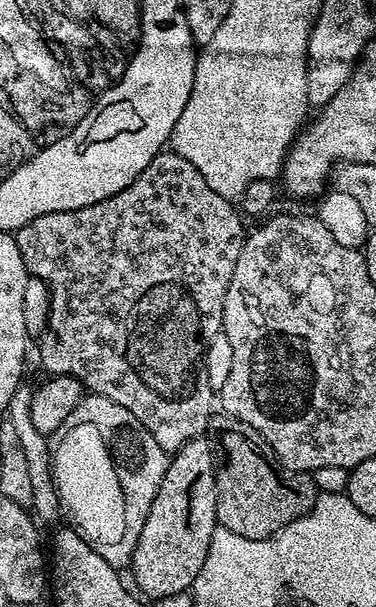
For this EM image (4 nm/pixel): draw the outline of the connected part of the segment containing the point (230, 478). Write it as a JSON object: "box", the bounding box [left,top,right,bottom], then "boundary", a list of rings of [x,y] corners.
{"box":[208,412,318,540],"boundary":[[[220,412],[209,418],[208,430],[210,431],[211,441],[218,451],[218,465],[216,467],[216,521],[221,527],[229,529],[230,532],[237,533],[240,536],[249,537],[250,540],[262,540],[263,538],[273,538],[278,531],[282,528],[286,528],[286,524],[290,524],[294,520],[298,520],[302,517],[306,512],[310,512],[310,508],[316,503],[316,495],[318,493],[316,479],[311,473],[287,470],[287,468],[278,460],[274,448],[262,437],[262,435],[260,435],[260,433],[258,433],[257,430],[250,428],[250,424],[246,424],[242,420],[231,418],[229,414]]]}

